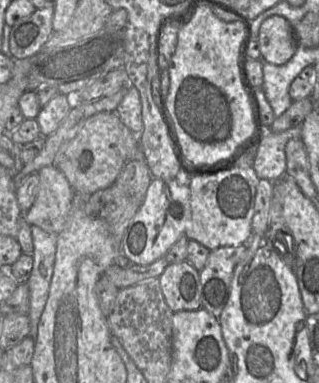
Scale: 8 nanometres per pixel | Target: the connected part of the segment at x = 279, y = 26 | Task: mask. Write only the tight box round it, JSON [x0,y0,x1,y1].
[258,16,298,65]

